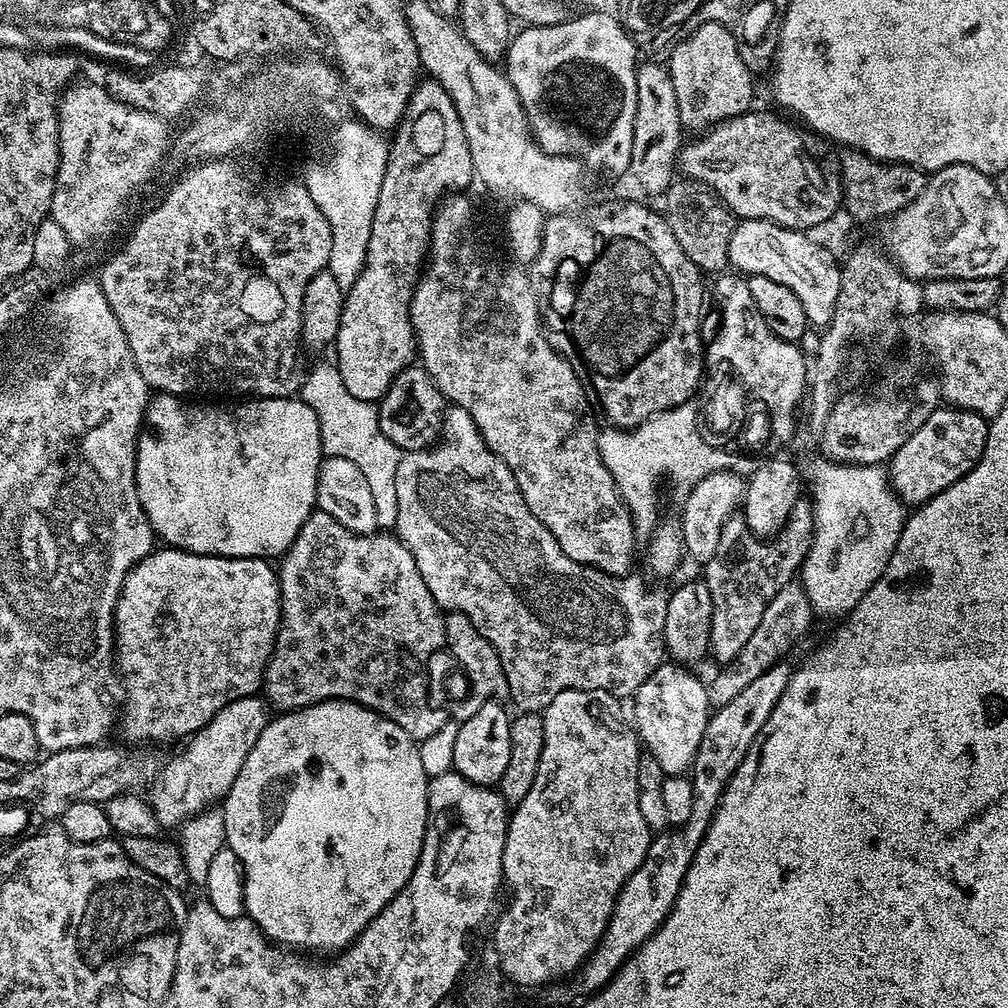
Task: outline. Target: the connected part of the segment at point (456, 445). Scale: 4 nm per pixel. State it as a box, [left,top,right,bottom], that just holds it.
[394,406,668,713]

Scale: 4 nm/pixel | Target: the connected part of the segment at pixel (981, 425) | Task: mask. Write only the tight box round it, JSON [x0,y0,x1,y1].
[887,408,989,506]

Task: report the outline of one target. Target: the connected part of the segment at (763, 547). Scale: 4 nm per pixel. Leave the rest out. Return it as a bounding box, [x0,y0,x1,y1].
[702,498,816,666]

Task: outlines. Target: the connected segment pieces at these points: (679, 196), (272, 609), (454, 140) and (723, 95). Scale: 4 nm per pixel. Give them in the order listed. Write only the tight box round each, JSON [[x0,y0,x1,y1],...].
[[664,178,736,273],[114,546,280,746],[334,78,474,402],[666,23,754,134]]

